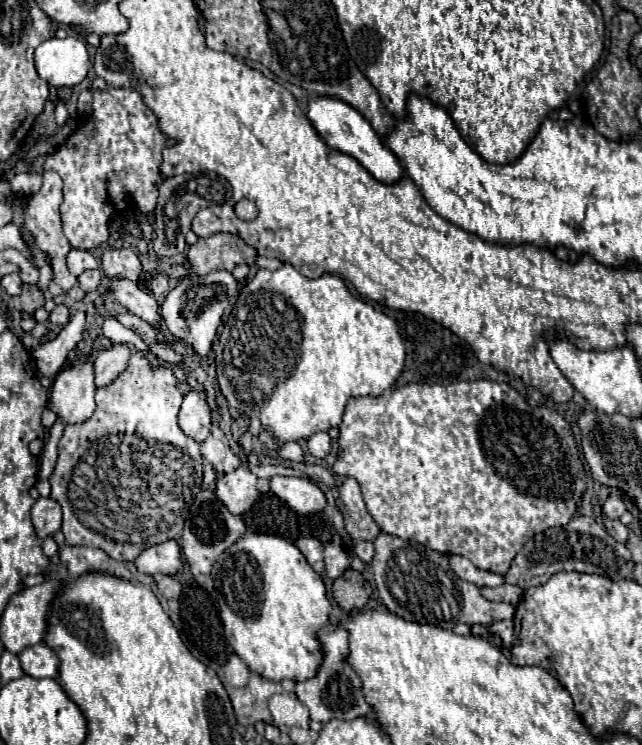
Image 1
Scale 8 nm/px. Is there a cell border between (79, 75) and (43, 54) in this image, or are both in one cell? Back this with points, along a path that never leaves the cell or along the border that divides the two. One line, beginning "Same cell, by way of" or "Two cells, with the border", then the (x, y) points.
Same cell, by way of (80, 71)

